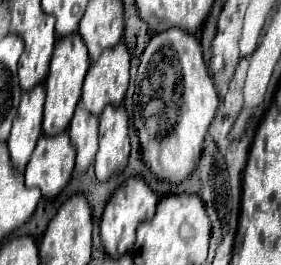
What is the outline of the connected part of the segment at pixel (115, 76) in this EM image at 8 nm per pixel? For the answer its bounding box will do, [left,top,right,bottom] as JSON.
[82,43,130,115]

